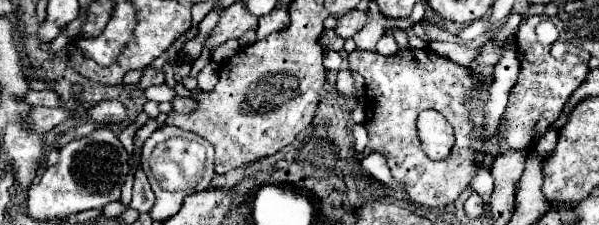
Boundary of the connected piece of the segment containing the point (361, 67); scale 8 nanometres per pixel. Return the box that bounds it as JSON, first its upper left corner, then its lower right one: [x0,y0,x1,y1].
[349,49,491,209]

